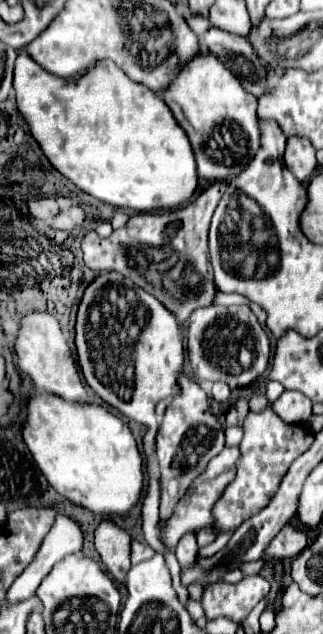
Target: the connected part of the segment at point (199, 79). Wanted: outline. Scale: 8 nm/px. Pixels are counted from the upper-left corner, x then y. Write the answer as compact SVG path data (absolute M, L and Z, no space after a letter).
M201 50L163 92L165 104L171 108L193 144L197 170L205 180L237 176L249 164L249 158L261 148L257 98L243 90L243 86L239 98L239 86L239 78L235 78L221 60L207 50Z

